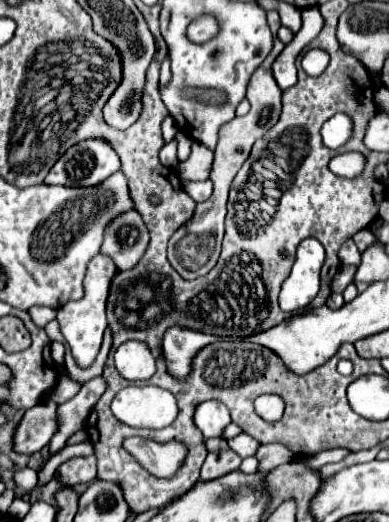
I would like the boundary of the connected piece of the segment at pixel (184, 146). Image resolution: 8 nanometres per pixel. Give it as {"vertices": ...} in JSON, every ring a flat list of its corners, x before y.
{"vertices":[[176,132,174,140,178,142,178,160,180,160,180,162,188,160,188,156,190,156,190,152,192,152,192,140,188,140,188,136,184,136,182,132]]}

